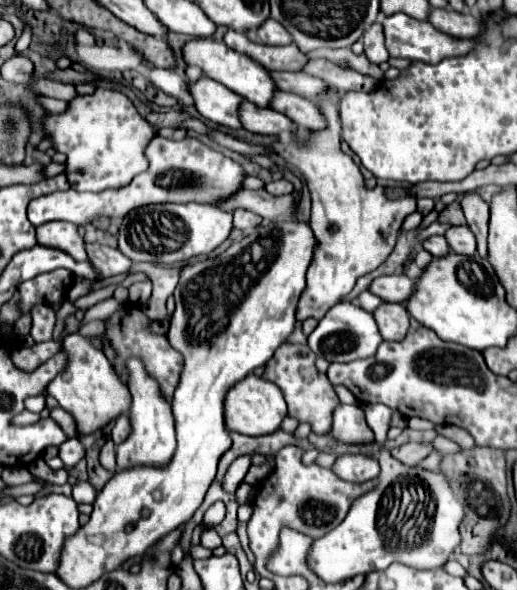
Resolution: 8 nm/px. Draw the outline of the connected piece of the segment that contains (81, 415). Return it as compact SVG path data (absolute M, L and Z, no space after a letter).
M67 334L63 348L69 356L69 366L49 382L47 394L51 394L59 402L59 406L73 416L77 434L87 436L105 428L111 420L115 420L115 416L127 412L131 406L131 394L129 388L113 372L107 356L99 352L87 336Z

